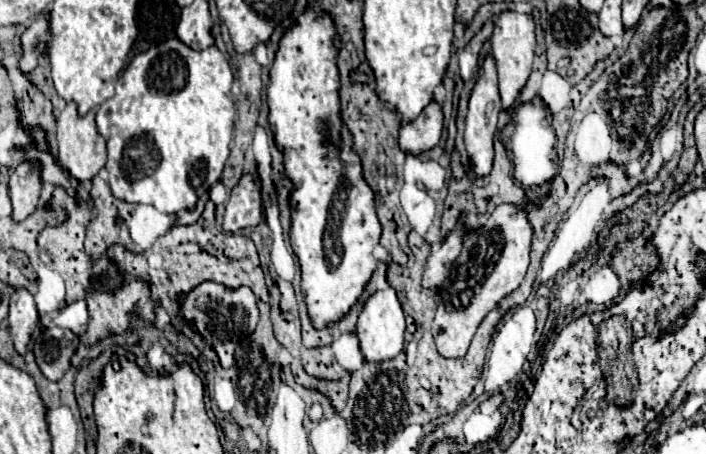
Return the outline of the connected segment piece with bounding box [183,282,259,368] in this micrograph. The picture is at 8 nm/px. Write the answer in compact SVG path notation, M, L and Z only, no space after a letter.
M205 282L187 294L183 304L183 318L195 324L195 328L219 354L221 366L229 368L233 364L233 352L239 338L253 334L253 328L257 326L257 320L259 320L259 310L257 310L255 296L249 288L241 286L237 290L227 290L221 284Z

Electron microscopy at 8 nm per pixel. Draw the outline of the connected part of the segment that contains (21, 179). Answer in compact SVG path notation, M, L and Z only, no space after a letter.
M29 162L19 164L9 178L9 198L13 204L15 222L23 222L29 214L35 212L39 192L41 192L39 170Z

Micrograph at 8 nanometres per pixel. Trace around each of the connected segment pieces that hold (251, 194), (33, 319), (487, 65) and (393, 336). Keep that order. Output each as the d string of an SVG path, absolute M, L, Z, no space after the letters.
M243 176L233 188L231 198L225 206L223 228L227 232L237 232L241 228L255 226L263 220L263 198L261 186L253 176Z
M17 288L11 294L11 304L9 304L9 330L17 352L21 354L25 352L25 346L37 324L39 318L33 296L27 292L27 288Z
M491 54L485 56L481 64L481 74L471 90L469 98L469 112L467 112L467 122L465 122L465 146L473 164L475 176L485 176L489 174L491 162L493 162L493 134L497 130L497 116L501 110L501 98L499 98L499 88L497 88L497 64Z
M389 286L387 290L371 294L365 300L359 320L357 320L357 336L359 336L363 356L371 362L389 360L389 358L397 356L403 348L403 332L405 332L405 316L403 316L397 292Z

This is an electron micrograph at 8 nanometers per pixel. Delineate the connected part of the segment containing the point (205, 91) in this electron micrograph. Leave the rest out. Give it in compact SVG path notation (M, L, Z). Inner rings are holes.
M179 38L165 40L137 54L117 80L115 96L105 100L97 110L97 128L107 140L109 186L125 202L151 204L159 212L177 214L193 208L201 194L221 178L223 164L229 156L229 142L235 128L235 102L231 98L233 72L229 60L217 46L193 50Z

